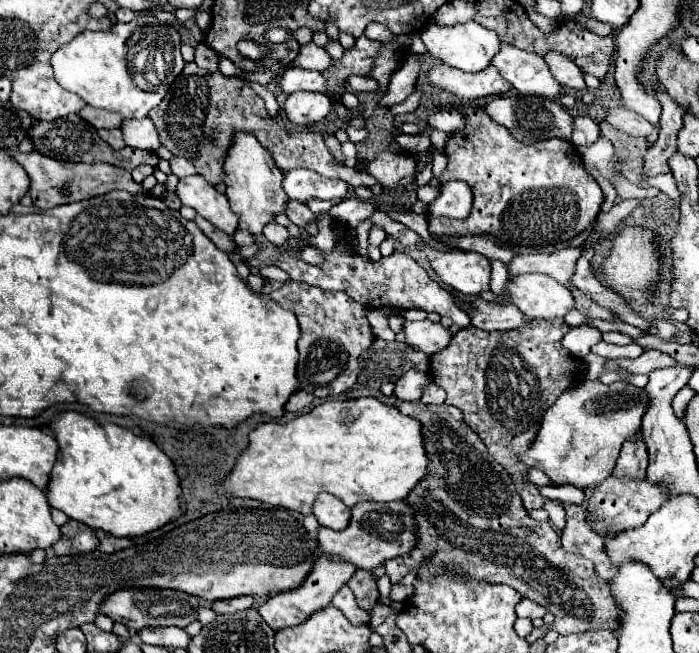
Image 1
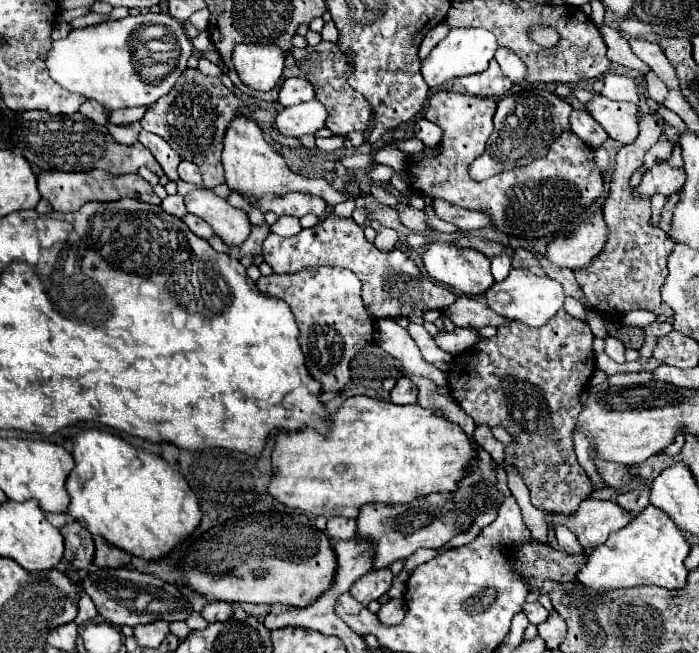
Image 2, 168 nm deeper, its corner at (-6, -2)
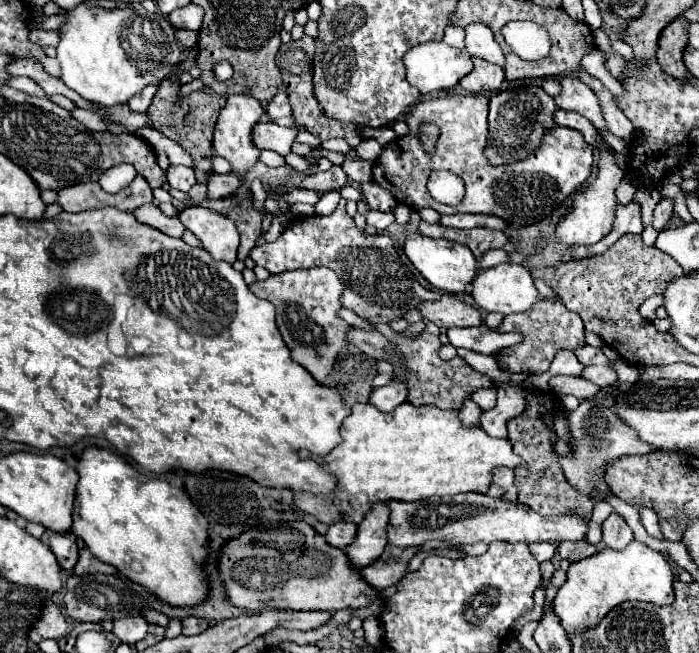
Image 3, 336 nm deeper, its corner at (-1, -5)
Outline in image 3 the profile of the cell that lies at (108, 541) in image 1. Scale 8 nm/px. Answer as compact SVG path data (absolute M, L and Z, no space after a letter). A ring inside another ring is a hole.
M77 539L77 545L79 545L79 561L77 561L77 565L75 565L75 575L87 575L87 573L107 573L107 575L113 575L113 573L117 573L117 569L113 569L111 565L105 565L105 563L101 563L89 549L87 549L87 545L81 541L81 539Z

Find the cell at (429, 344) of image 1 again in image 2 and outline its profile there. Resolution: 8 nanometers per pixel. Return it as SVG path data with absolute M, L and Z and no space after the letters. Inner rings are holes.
M442 328L432 338L448 354L460 354L464 350L470 350L472 344L480 340L478 332L472 330L472 328L454 328L452 332Z

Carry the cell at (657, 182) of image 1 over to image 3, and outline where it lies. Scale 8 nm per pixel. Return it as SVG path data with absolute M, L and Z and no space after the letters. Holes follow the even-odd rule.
M623 180L619 187L616 189L615 194L618 202L625 205L633 199L636 191L637 189L632 184L626 180Z

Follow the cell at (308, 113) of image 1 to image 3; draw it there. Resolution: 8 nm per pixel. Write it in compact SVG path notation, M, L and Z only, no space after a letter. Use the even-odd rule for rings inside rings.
M257 123L253 129L253 141L257 149L269 149L279 155L287 155L291 151L293 139L297 135L297 129L303 129L301 125L297 127L281 127L277 123Z

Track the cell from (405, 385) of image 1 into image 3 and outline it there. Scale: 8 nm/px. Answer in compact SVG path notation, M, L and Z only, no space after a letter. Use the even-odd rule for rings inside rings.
M389 383L385 387L375 387L369 395L369 403L379 407L383 413L393 411L401 403L407 401L407 387L405 383Z

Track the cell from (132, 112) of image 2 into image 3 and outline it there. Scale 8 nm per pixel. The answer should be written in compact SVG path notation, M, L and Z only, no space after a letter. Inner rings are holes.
M155 83L155 85L147 85L147 89L139 91L139 95L135 95L135 97L131 97L129 107L131 107L131 109L135 109L135 111L145 113L145 111L147 111L147 107L151 105L151 99L153 99L153 97L155 97L155 93L157 93L157 89L159 89L159 83Z

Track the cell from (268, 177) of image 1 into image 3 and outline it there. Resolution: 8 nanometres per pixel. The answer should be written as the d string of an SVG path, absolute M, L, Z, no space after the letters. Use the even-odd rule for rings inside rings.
M251 95L227 97L225 107L219 111L219 119L217 119L217 127L215 127L215 137L213 137L213 147L215 147L215 151L221 157L225 157L231 163L233 173L239 175L239 177L243 177L257 163L259 149L251 143L251 129L255 127L255 123L259 123L261 115L263 115L263 107Z

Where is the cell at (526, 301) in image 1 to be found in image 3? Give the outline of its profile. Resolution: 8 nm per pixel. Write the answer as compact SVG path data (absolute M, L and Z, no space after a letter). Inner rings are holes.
M501 263L501 265L489 267L489 269L481 269L479 275L471 283L471 295L481 309L485 309L489 313L497 311L503 315L523 313L523 311L531 309L539 299L531 273L523 265L513 265L513 263Z

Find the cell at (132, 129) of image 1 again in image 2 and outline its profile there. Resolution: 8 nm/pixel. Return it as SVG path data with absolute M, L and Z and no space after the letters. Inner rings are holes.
M138 122L134 124L126 124L126 126L114 126L114 124L108 124L108 132L112 134L112 138L120 144L136 144L138 142L138 136L142 132L142 126Z

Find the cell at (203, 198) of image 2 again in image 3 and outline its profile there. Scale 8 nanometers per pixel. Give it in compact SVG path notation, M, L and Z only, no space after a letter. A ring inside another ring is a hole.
M187 207L181 211L179 219L213 259L227 261L231 265L237 261L239 233L231 219L203 207Z

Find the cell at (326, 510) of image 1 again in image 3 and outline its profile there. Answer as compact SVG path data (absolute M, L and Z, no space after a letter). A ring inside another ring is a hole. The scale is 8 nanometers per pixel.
M333 523L333 525L329 525L325 539L333 547L347 549L347 545L351 545L351 541L355 539L355 533L357 533L355 523Z

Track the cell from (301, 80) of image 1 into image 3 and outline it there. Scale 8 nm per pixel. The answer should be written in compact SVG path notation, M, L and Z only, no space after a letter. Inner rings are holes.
M279 91L279 93L267 103L265 115L267 115L271 121L283 121L283 119L289 119L289 117L291 117L291 105L289 105L289 97L287 97L285 91Z

